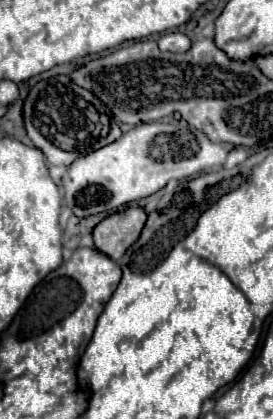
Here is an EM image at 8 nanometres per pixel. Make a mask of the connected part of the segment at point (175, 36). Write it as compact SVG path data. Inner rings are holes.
M172 32L172 34L166 34L158 40L158 46L166 52L188 52L192 48L192 42L186 34L182 32Z

